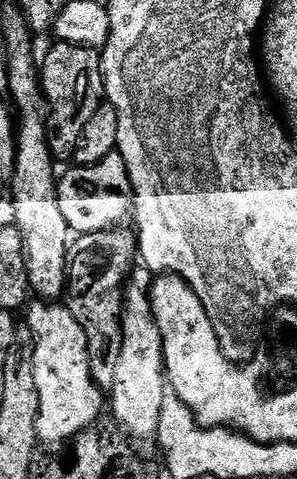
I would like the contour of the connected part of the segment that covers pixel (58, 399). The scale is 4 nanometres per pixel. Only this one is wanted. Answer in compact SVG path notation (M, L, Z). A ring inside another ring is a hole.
M35 300L26 307L25 324L35 338L33 376L37 376L39 415L36 439L47 446L70 443L83 431L100 421L99 413L105 410L105 394L91 379L89 348L85 328L77 324L66 305Z

